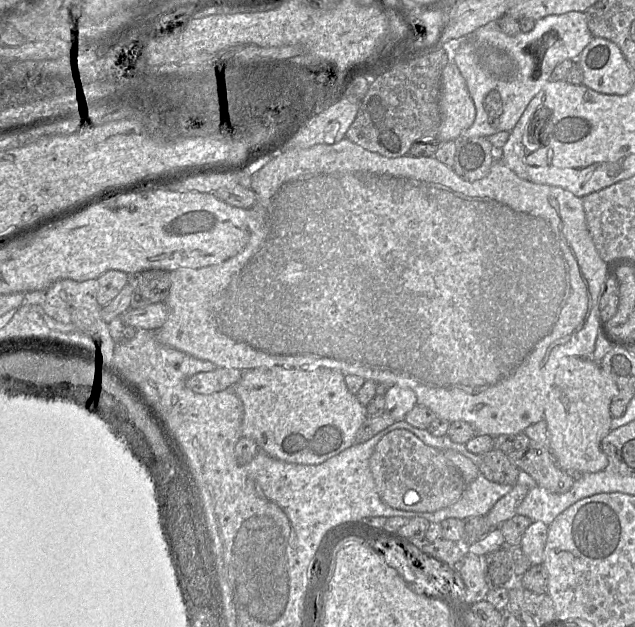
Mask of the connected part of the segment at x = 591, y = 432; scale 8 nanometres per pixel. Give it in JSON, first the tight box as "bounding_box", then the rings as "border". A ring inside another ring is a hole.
{"bounding_box":[544,356,618,476],"border":[[[567,356],[560,359],[544,420],[548,431],[547,447],[562,470],[578,476],[610,468],[600,445],[611,430],[610,404],[618,392],[617,384],[592,358]]]}

